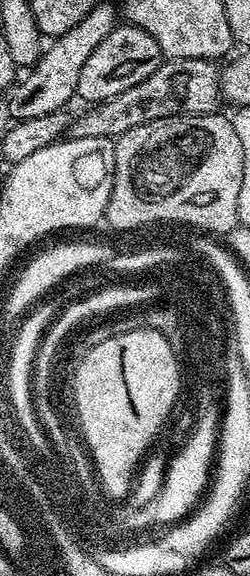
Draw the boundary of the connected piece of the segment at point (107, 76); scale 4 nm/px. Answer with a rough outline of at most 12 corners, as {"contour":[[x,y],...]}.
{"contour":[[132,23],[91,51],[76,96],[110,101],[143,83],[163,54]]}

